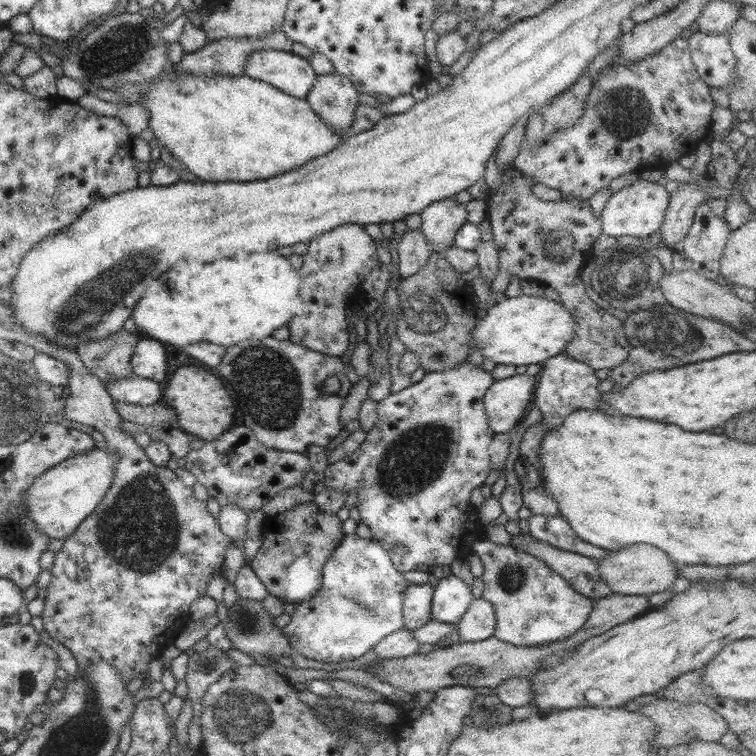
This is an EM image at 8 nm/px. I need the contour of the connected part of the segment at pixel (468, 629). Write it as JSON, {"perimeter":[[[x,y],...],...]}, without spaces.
{"perimeter":[[[484,597],[473,599],[458,622],[461,642],[478,642],[494,636],[497,623],[494,606]]]}

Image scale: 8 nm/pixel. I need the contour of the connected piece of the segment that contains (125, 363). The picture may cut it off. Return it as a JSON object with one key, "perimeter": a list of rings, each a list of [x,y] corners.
{"perimeter":[[[122,328],[108,339],[81,344],[74,351],[100,382],[120,380],[132,376],[130,359],[140,340],[142,336],[138,332],[132,333]]]}

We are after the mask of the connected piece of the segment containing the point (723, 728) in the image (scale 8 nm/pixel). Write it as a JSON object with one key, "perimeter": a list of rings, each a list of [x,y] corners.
{"perimeter":[[[659,697],[657,702],[642,705],[639,713],[647,716],[655,724],[655,737],[651,740],[653,746],[671,747],[692,741],[708,741],[718,743],[729,728],[722,716],[705,704],[692,704],[692,708],[678,701]]]}

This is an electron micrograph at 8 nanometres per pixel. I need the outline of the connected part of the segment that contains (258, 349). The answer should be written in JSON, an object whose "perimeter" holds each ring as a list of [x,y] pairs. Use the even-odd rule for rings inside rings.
{"perimeter":[[[264,338],[256,344],[250,344],[250,340],[238,342],[238,346],[232,346],[226,352],[216,370],[221,380],[224,380],[229,396],[236,400],[236,406],[244,418],[244,426],[254,432],[264,447],[306,455],[310,445],[326,447],[344,429],[340,420],[342,407],[339,403],[348,397],[351,385],[340,357],[319,354],[289,340]],[[333,376],[340,381],[340,390],[336,394],[326,393],[324,381]]]}

